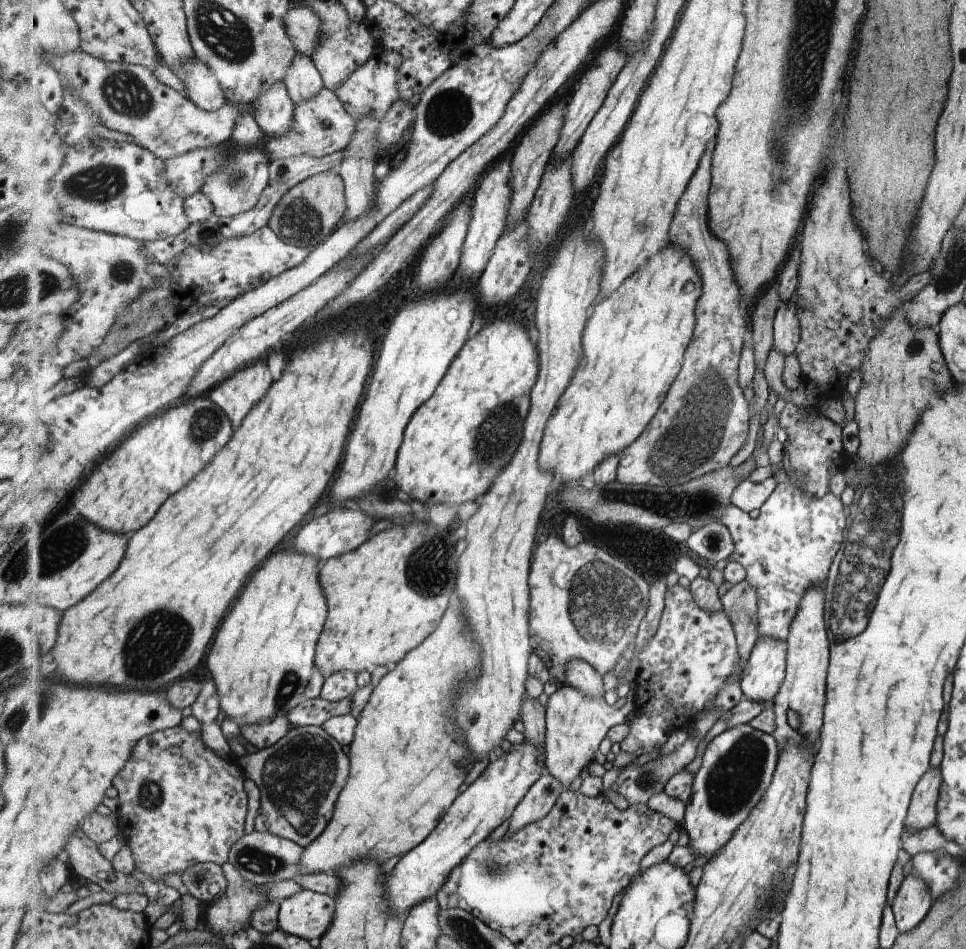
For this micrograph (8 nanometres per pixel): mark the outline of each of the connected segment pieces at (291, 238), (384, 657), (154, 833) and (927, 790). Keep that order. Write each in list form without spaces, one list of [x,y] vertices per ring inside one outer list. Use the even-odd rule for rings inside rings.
[[[338,167],[325,169],[290,188],[274,208],[270,227],[287,243],[315,249],[339,228],[348,210],[346,184]]]
[[[415,520],[413,524],[377,533],[351,554],[327,560],[321,569],[321,584],[325,586],[325,594],[329,594],[329,622],[325,624],[324,633],[316,646],[316,666],[324,677],[335,671],[373,672],[379,666],[397,664],[423,644],[439,628],[447,613],[451,592],[457,588],[460,554],[461,550],[455,548],[455,540],[449,530],[445,532],[437,524],[427,524],[427,520]]]
[[[177,725],[176,727],[150,734],[142,739],[136,746],[132,758],[114,781],[114,787],[118,791],[119,800],[119,808],[116,814],[119,814],[121,817],[121,824],[119,826],[123,828],[122,833],[127,840],[127,844],[133,849],[136,866],[161,884],[163,882],[162,876],[165,876],[168,872],[182,874],[186,868],[196,864],[215,863],[223,866],[227,863],[233,845],[246,835],[245,820],[247,820],[247,810],[249,810],[249,790],[245,790],[246,778],[250,778],[250,776],[245,772],[245,767],[241,766],[239,758],[232,755],[225,758],[219,756],[215,750],[212,750],[203,742],[200,729],[189,732],[183,726]]]
[[[937,766],[929,767],[917,781],[909,805],[906,829],[916,831],[930,827],[935,822],[936,798],[940,787],[941,775]]]

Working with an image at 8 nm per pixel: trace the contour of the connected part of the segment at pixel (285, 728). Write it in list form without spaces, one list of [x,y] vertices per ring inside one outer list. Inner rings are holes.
[[[278,716],[254,725],[245,725],[240,728],[240,731],[247,742],[257,749],[264,749],[277,744],[284,736],[287,736],[292,727],[293,724],[288,716]]]

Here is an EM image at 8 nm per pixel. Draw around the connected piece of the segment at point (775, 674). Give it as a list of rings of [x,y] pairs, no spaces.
[[[771,637],[758,639],[740,682],[747,699],[773,702],[786,677],[788,648],[787,640]]]

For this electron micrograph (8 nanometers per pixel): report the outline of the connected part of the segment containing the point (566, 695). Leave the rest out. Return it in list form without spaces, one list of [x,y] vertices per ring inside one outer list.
[[[561,684],[557,690],[549,696],[546,704],[546,750],[547,750],[547,772],[551,773],[556,779],[561,780],[565,788],[583,772],[583,768],[587,768],[593,762],[595,752],[599,750],[601,742],[607,738],[609,730],[615,724],[625,723],[627,716],[633,712],[634,708],[630,703],[619,709],[613,708],[607,704],[607,700],[599,695],[590,695],[585,691],[578,689],[576,686],[569,684]]]

